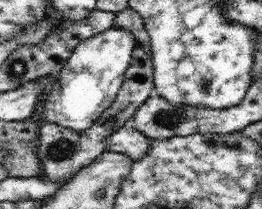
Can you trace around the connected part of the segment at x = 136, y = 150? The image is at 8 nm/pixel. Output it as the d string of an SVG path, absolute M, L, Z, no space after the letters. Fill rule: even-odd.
M123 125L106 138L108 151L125 154L131 159L139 160L150 147L150 140L137 129Z

